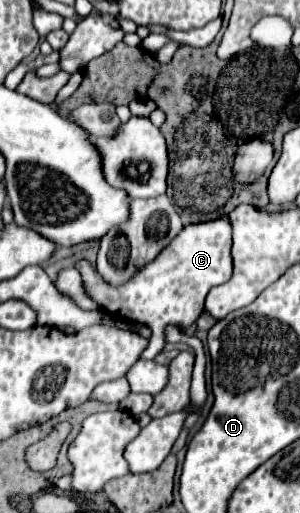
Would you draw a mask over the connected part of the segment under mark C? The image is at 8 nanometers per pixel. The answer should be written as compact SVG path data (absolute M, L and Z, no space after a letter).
M229 217L217 221L205 221L201 225L187 225L181 233L169 241L169 245L149 263L139 269L125 285L109 285L87 259L79 259L75 269L81 273L85 293L107 313L125 321L147 325L153 335L143 351L143 359L153 359L165 347L165 327L175 325L179 329L191 327L203 313L203 301L211 287L229 281L233 271L231 261L231 223Z

